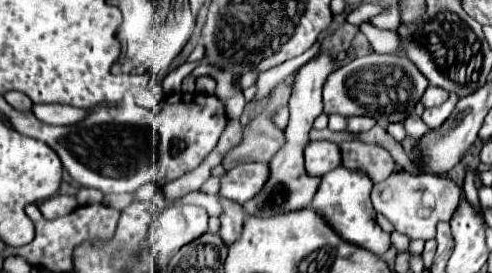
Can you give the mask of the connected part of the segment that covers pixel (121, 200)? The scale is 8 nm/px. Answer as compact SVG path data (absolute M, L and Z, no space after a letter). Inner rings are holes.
M105 195L105 199L103 199L105 205L111 205L115 209L121 209L121 207L125 207L125 205L133 203L133 201L135 201L133 195Z

